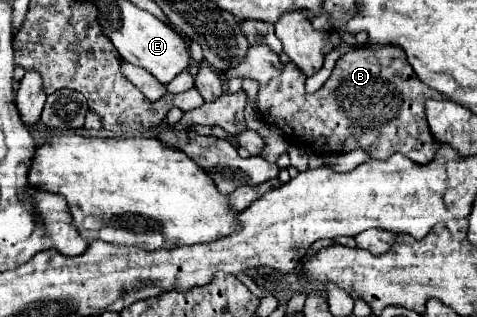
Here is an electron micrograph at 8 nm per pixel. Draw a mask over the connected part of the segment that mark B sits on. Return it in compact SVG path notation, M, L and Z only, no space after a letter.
M255 45L255 47L251 47L248 50L247 54L248 55L240 61L238 67L234 67L230 73L226 73L226 77L228 77L228 79L230 79L230 77L240 77L242 80L245 78L256 80L259 83L258 109L260 109L260 115L262 115L264 123L280 127L282 133L284 133L288 139L300 141L300 143L308 145L312 151L316 151L316 153L348 153L348 151L352 151L352 149L356 149L356 147L362 147L362 149L366 149L366 151L370 153L372 159L386 159L386 157L390 157L390 155L394 155L394 153L402 153L402 155L414 159L416 163L428 163L430 159L434 159L434 153L440 149L440 143L434 139L434 135L432 135L432 131L430 131L430 127L428 127L428 123L426 123L426 117L424 117L424 103L426 103L426 99L430 99L430 97L440 99L442 95L440 95L438 91L430 89L426 83L422 83L422 81L418 79L418 75L416 75L414 69L408 65L406 55L404 55L404 51L402 51L400 47L394 47L394 45L384 45L384 47L368 45L366 49L364 49L364 47L358 47L358 49L354 49L354 51L348 51L346 55L342 55L342 57L336 61L336 65L334 65L332 75L328 77L328 81L326 81L316 93L312 93L312 95L304 93L304 75L298 71L296 65L291 61L288 63L281 63L278 54L274 53L267 45Z

